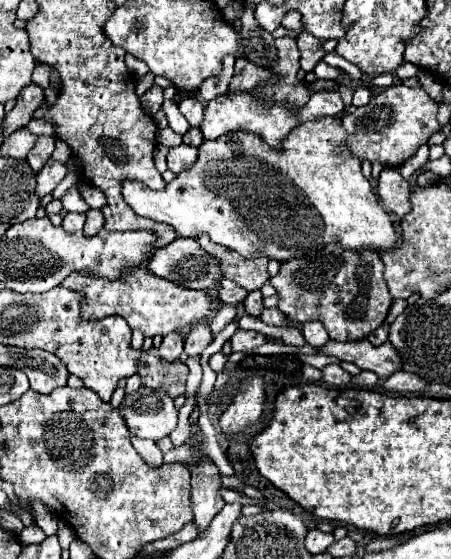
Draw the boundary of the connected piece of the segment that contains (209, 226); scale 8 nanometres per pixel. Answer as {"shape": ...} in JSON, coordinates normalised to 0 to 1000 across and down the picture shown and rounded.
{"shape":[[[710,211],[710,215],[692,215],[692,218],[674,218],[665,222],[652,236],[643,236],[643,243],[625,254],[625,268],[608,268],[599,265],[581,247],[563,243],[563,240],[550,240],[550,236],[519,236],[519,240],[501,240],[501,243],[488,243],[479,250],[452,250],[448,261],[439,265],[439,286],[435,293],[426,293],[421,301],[404,304],[364,340],[333,340],[328,333],[319,333],[315,326],[288,326],[279,322],[275,333],[271,333],[271,343],[275,343],[275,358],[279,365],[310,386],[319,390],[333,390],[333,394],[346,394],[346,397],[364,397],[364,401],[377,401],[395,422],[412,426],[439,426],[448,419],[461,419],[461,426],[479,436],[492,436],[492,440],[506,440],[514,447],[523,447],[532,458],[541,462],[572,462],[572,458],[590,458],[594,465],[616,465],[616,469],[634,469],[634,465],[647,465],[656,462],[661,454],[678,454],[687,447],[701,444],[701,436],[723,436],[723,433],[758,433],[763,444],[772,447],[834,447],[834,451],[860,451],[878,440],[878,404],[865,390],[865,383],[838,365],[834,358],[834,347],[825,343],[825,333],[820,326],[803,315],[803,304],[798,304],[798,286],[785,283],[772,265],[763,261],[763,250],[767,250],[767,236],[758,233],[754,225],[754,215],[749,211]]]}

